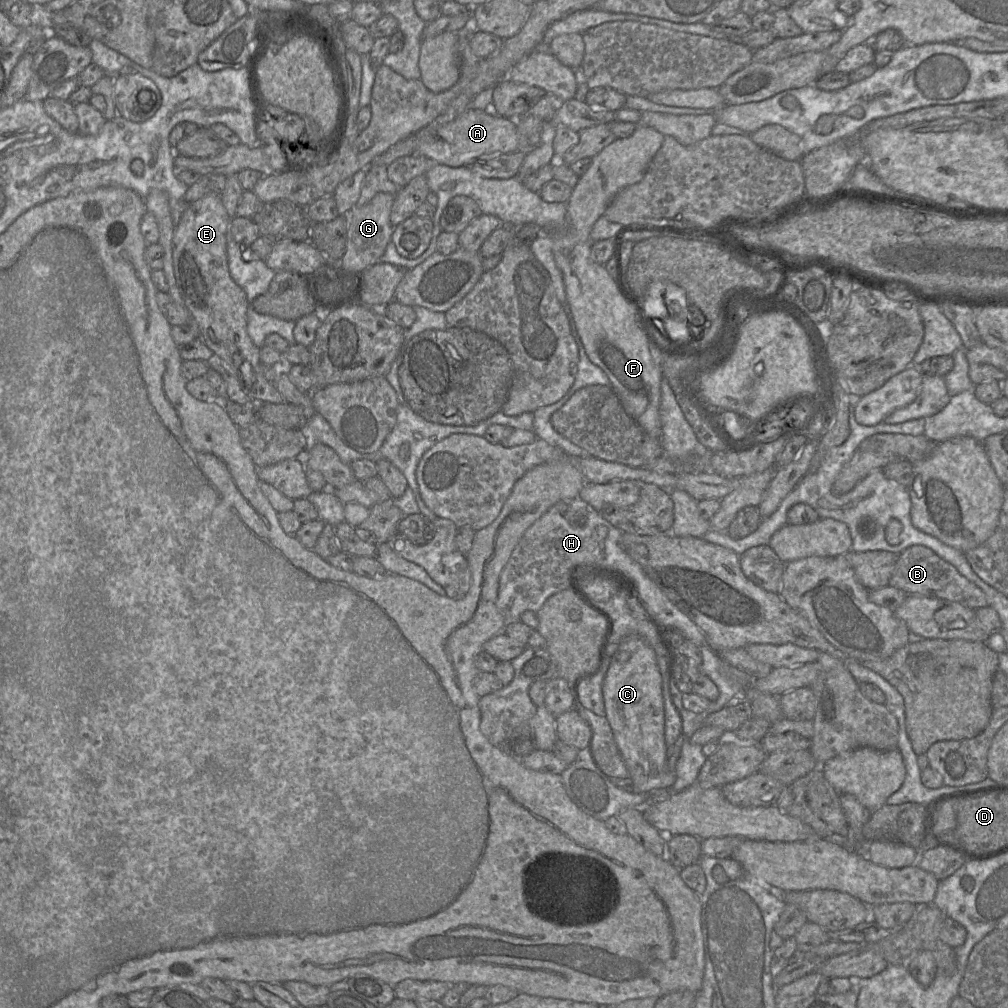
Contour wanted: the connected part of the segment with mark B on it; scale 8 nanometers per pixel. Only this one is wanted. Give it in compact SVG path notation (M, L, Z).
M922 545L908 547L898 555L889 585L901 589L907 595L935 596L961 603L973 610L989 605L985 593L977 585L963 576L952 564Z

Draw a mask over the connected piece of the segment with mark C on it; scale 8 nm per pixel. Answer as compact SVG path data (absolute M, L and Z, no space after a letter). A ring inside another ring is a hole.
M627 636L613 655L603 681L606 716L615 742L630 773L634 793L668 788L676 780L666 762L665 709L662 678L655 651L639 636Z

